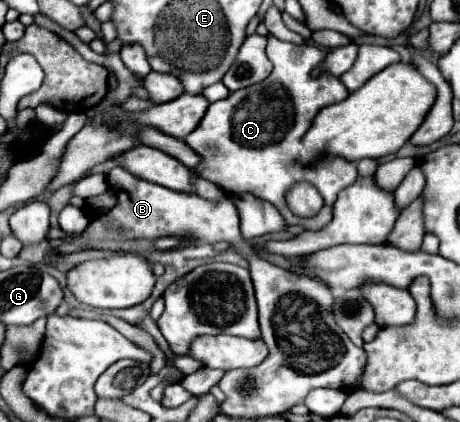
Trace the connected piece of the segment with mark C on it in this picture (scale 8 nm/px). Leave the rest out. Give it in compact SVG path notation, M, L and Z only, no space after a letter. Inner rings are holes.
M271 34L267 40L267 56L273 62L273 72L269 78L249 88L237 90L219 102L213 102L197 130L193 130L185 142L203 158L203 162L195 168L199 176L225 188L227 194L251 192L257 198L271 202L285 218L287 226L303 226L305 230L317 232L331 222L337 194L355 182L357 162L327 154L317 158L313 166L305 168L291 152L291 144L305 136L321 108L345 100L349 90L345 90L345 84L337 76L331 76L325 70L313 78L313 70L325 60L325 52L321 48L281 42ZM295 182L311 182L323 196L325 206L317 216L293 218L289 212L285 204L285 192Z

